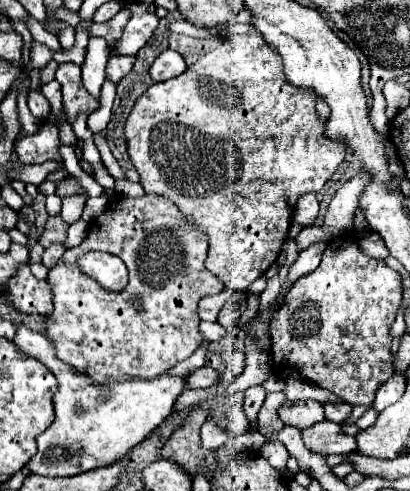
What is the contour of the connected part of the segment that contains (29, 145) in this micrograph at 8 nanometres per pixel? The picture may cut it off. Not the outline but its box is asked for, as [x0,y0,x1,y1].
[16,124,60,164]

